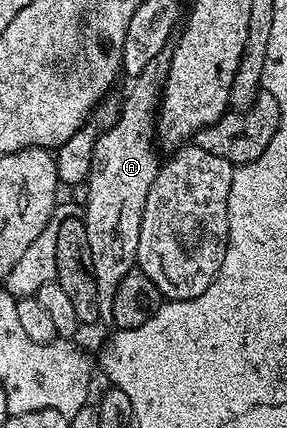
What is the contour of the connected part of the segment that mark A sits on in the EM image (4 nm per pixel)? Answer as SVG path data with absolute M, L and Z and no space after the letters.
M163 51L147 62L132 84L127 96L122 99L120 116L115 126L97 140L92 154L91 170L85 181L87 196L85 198L85 213L87 242L90 243L92 273L95 274L96 304L98 317L103 320L112 319L114 312L115 291L125 274L136 265L139 246L139 230L142 229L143 206L146 205L147 194L158 176L161 158L155 154L157 146L156 113L160 107L161 94L164 91L167 70L170 68L169 52Z

